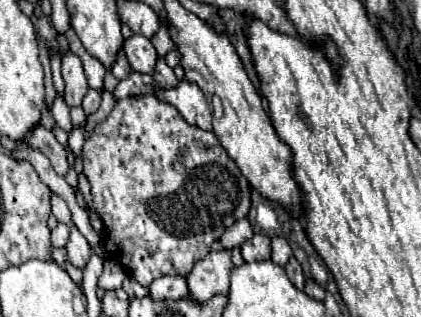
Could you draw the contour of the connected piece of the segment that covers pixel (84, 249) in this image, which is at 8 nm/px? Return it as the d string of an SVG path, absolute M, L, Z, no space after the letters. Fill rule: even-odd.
M71 225L71 235L69 235L69 243L65 245L67 249L67 257L75 267L83 267L87 263L87 259L91 257L91 247L87 243L87 239L79 233L79 229L75 225Z

